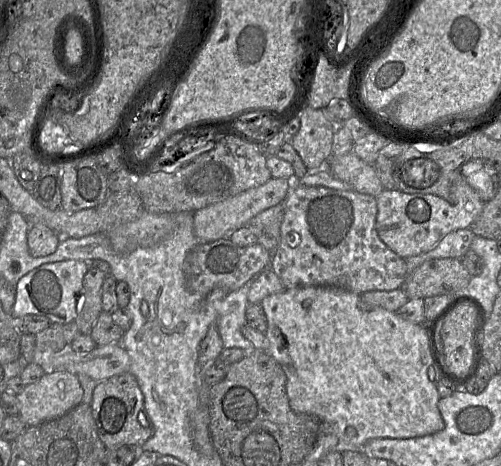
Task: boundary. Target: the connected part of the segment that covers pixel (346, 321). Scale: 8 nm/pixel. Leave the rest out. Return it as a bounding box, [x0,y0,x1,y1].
[260,287,444,450]

